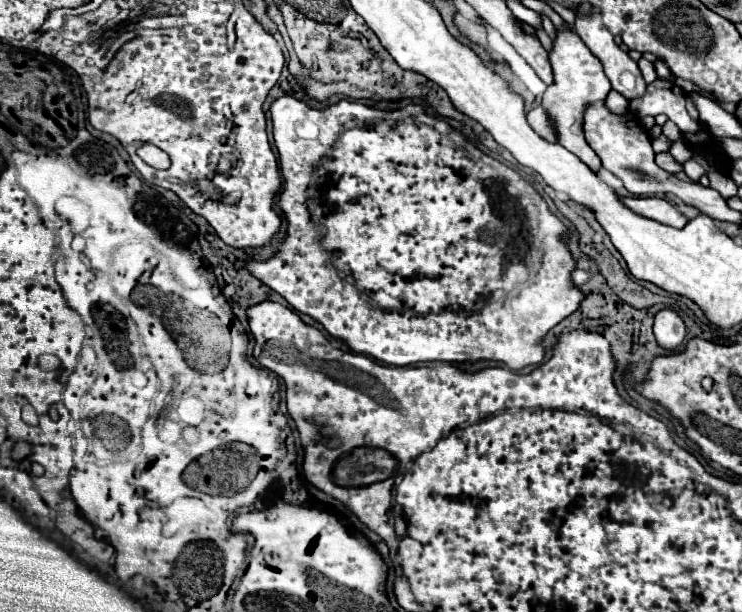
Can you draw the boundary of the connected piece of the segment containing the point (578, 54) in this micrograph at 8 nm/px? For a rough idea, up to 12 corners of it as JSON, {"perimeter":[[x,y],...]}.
{"perimeter":[[573,29],[557,31],[541,105],[557,143],[601,169],[583,115],[611,83]]}

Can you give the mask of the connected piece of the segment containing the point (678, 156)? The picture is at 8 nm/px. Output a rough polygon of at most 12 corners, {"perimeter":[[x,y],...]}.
{"perimeter":[[683,139],[671,143],[669,153],[677,163],[693,157],[691,147]]}

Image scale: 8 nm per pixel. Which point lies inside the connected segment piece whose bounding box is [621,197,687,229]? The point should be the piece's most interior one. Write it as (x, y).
(661, 210)

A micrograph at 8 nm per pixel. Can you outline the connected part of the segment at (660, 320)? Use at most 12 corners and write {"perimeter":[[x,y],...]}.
{"perimeter":[[671,309],[655,315],[657,345],[675,351],[685,341],[685,325]]}

